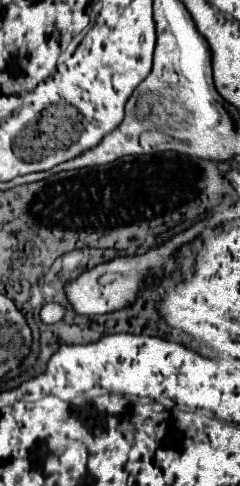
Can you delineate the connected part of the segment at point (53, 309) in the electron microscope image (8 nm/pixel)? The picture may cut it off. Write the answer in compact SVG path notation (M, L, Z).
M45 304L39 312L41 316L41 322L45 324L53 324L53 322L59 322L63 318L63 308L59 304Z

